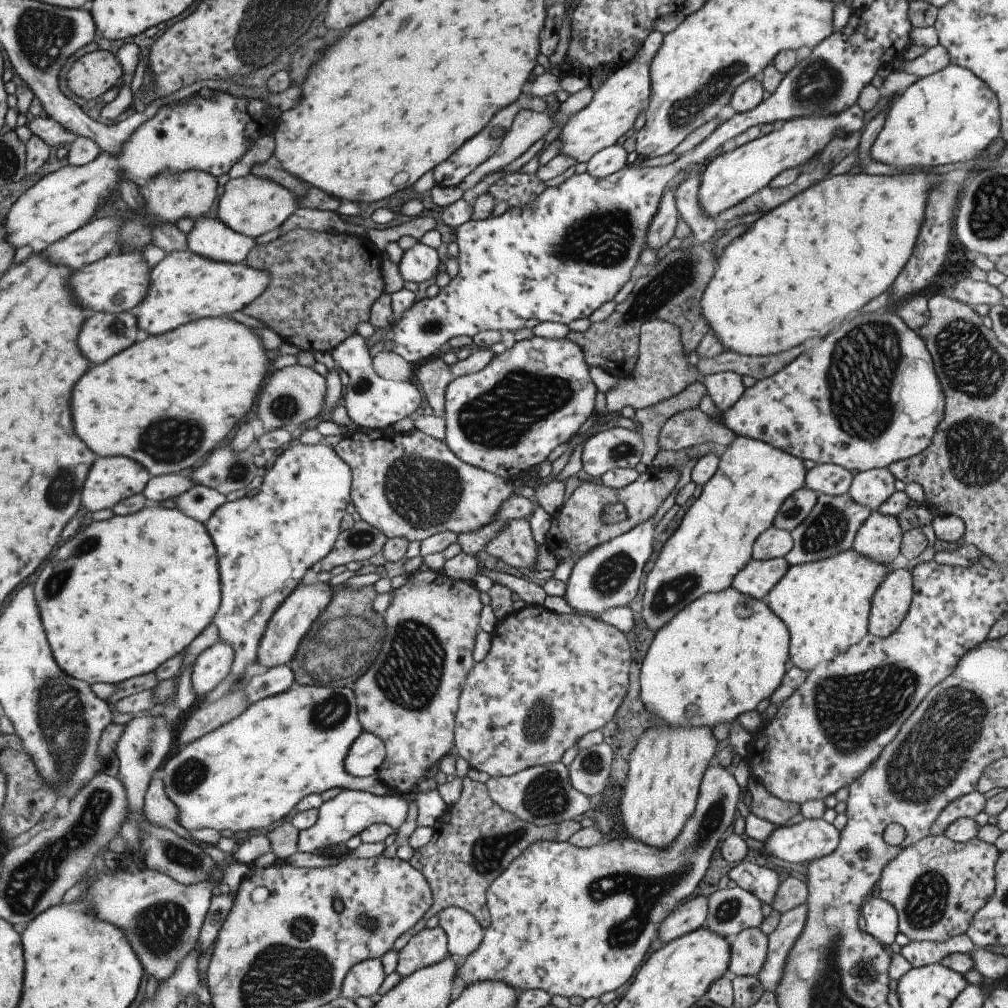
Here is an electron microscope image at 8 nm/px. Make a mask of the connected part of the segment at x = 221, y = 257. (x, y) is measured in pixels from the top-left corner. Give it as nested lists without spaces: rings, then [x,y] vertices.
[[[197,216],[192,229],[185,234],[187,248],[215,262],[237,264],[256,245],[253,238],[231,230],[217,219]]]

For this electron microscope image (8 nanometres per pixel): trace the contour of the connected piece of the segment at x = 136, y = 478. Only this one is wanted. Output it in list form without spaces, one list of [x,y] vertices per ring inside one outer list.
[[[123,456],[96,457],[81,487],[81,506],[89,512],[111,509],[120,500],[141,493],[149,479],[149,472],[135,460]]]

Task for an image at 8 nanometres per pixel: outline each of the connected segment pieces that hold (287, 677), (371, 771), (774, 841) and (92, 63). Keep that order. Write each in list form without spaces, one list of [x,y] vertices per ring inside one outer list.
[[[287,665],[268,668],[263,674],[252,676],[244,687],[247,706],[289,690],[295,684],[293,672]]]
[[[362,732],[347,749],[343,768],[355,778],[376,776],[385,758],[385,746],[375,734]]]
[[[821,818],[777,827],[762,843],[765,854],[783,862],[803,864],[833,852],[839,839],[839,831]]]
[[[96,50],[71,63],[66,80],[75,96],[89,100],[118,86],[121,76],[122,68],[116,55],[107,50]]]

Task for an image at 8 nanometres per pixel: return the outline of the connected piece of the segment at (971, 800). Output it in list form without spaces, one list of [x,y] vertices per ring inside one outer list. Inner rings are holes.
[[[975,790],[952,800],[935,818],[935,822],[929,828],[929,835],[941,835],[949,826],[949,823],[961,817],[971,817],[979,814],[985,806],[983,794]]]

